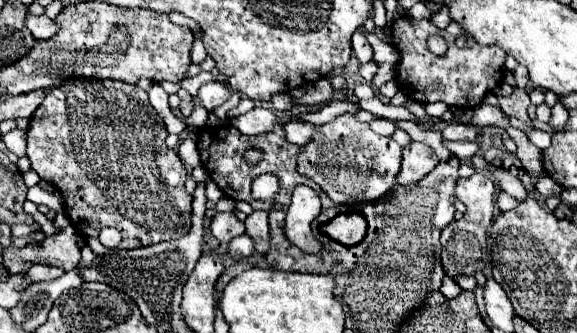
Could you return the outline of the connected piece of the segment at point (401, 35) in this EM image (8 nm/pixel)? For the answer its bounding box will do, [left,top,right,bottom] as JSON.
[391,16,505,108]

